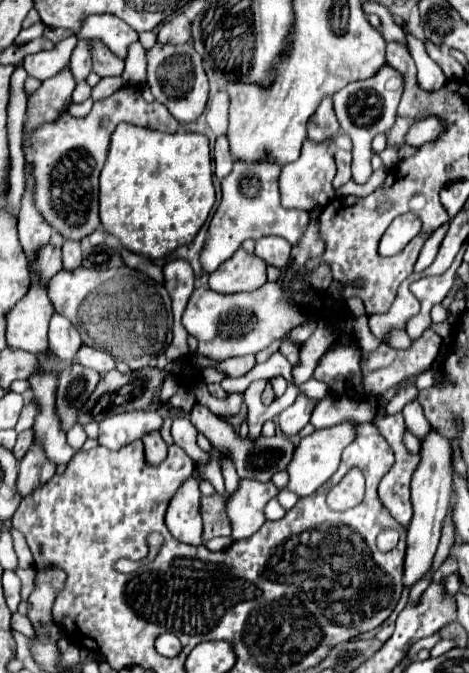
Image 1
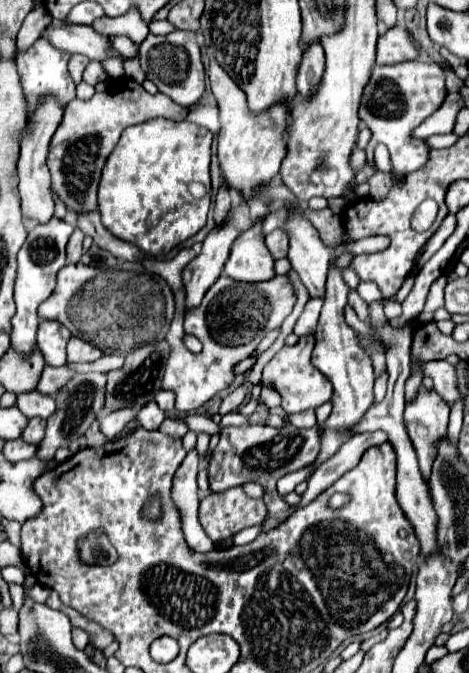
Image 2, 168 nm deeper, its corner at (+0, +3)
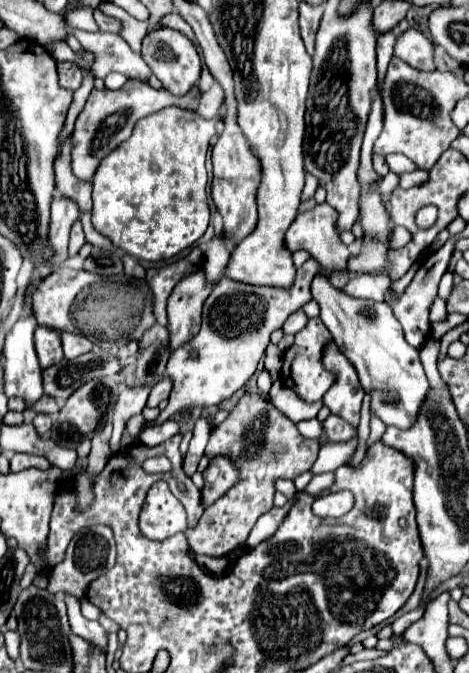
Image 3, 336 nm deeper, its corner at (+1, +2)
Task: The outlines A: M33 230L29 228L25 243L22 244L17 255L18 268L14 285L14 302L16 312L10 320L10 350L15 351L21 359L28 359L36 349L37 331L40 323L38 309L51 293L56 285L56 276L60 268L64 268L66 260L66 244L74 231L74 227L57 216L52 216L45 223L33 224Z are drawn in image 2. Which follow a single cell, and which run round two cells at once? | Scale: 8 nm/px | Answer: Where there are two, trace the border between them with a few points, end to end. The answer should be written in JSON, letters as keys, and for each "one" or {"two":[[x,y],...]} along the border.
{"A":"one"}

